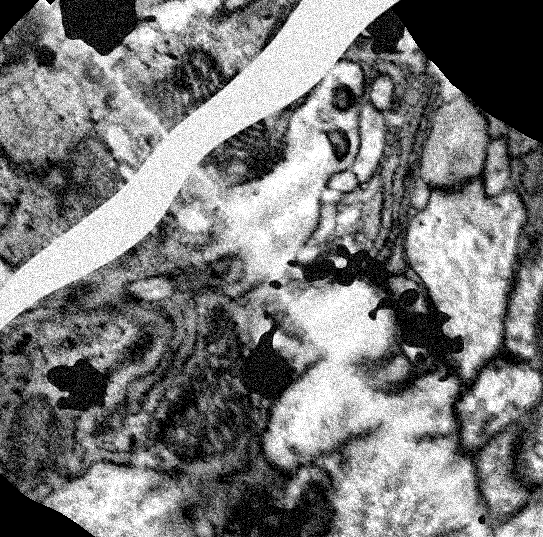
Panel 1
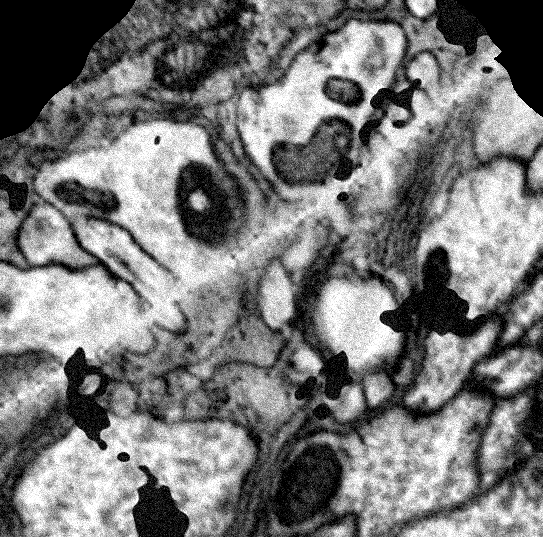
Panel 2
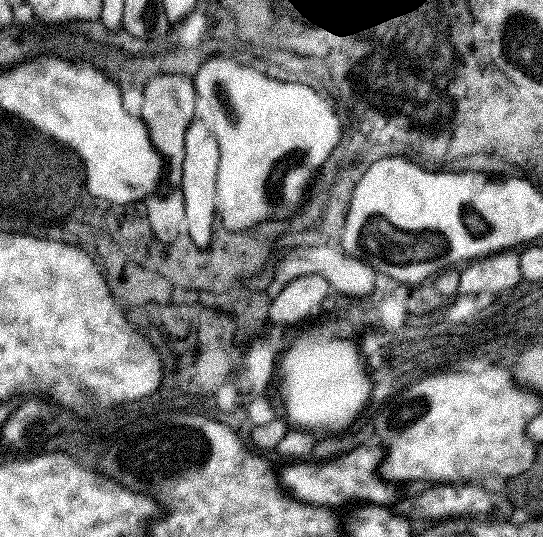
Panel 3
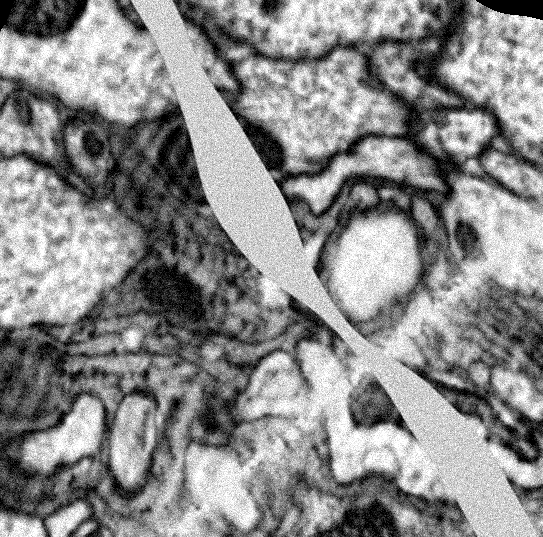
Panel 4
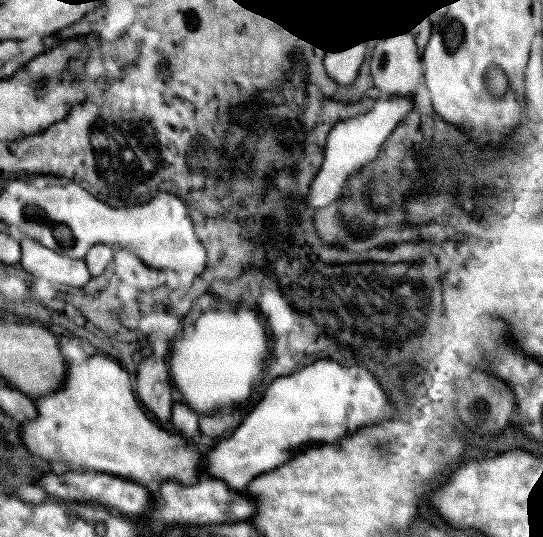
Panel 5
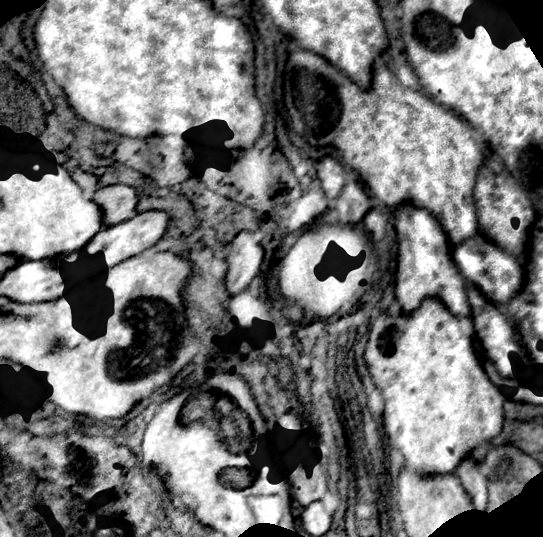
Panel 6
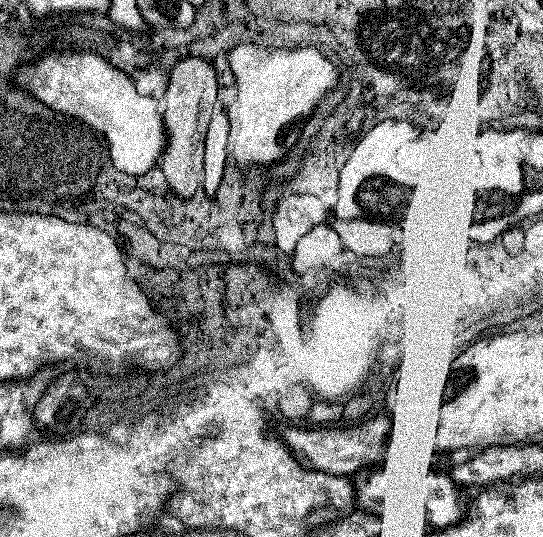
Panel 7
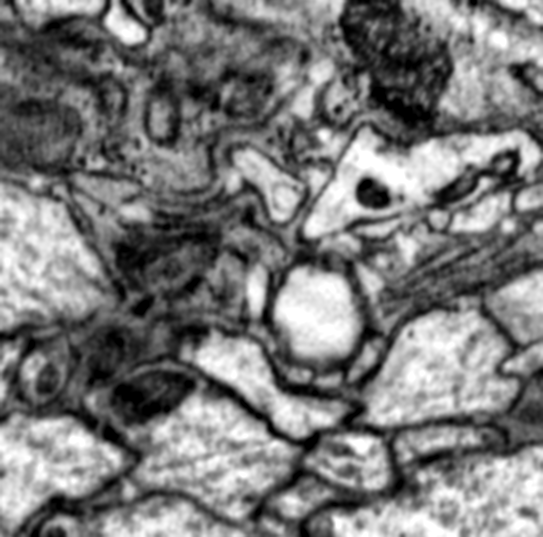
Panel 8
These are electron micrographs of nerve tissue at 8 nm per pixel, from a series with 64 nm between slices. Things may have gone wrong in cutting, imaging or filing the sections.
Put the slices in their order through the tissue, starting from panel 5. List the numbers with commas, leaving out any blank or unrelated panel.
5, 1, 8, 4, 7, 3, 2, 6

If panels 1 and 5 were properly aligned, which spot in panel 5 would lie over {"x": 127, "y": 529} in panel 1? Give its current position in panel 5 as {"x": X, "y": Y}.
{"x": 516, "y": 304}

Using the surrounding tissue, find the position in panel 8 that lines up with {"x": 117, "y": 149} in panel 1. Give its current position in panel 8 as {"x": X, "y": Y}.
{"x": 307, "y": 79}

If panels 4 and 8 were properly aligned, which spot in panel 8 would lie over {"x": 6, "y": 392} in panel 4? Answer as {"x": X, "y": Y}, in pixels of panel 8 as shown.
{"x": 30, "y": 122}

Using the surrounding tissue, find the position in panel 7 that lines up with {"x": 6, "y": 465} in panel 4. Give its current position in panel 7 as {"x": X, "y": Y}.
{"x": 51, "y": 67}

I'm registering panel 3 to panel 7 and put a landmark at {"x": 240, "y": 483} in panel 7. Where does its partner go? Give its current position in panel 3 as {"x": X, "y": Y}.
{"x": 207, "y": 502}

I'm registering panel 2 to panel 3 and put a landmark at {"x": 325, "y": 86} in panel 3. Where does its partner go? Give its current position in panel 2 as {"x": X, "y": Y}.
{"x": 147, "y": 112}

